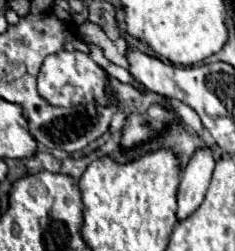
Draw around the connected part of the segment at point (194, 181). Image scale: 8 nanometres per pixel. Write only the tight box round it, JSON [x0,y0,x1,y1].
[178,146,214,220]

